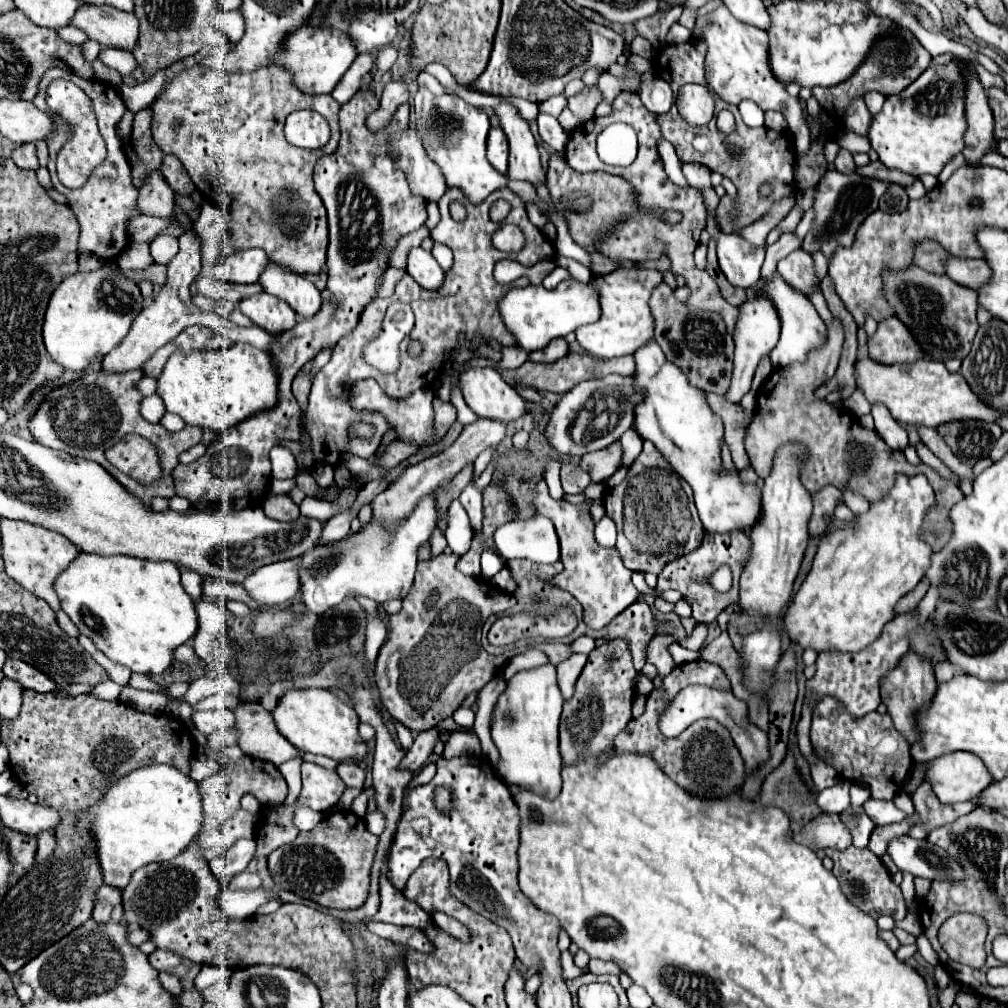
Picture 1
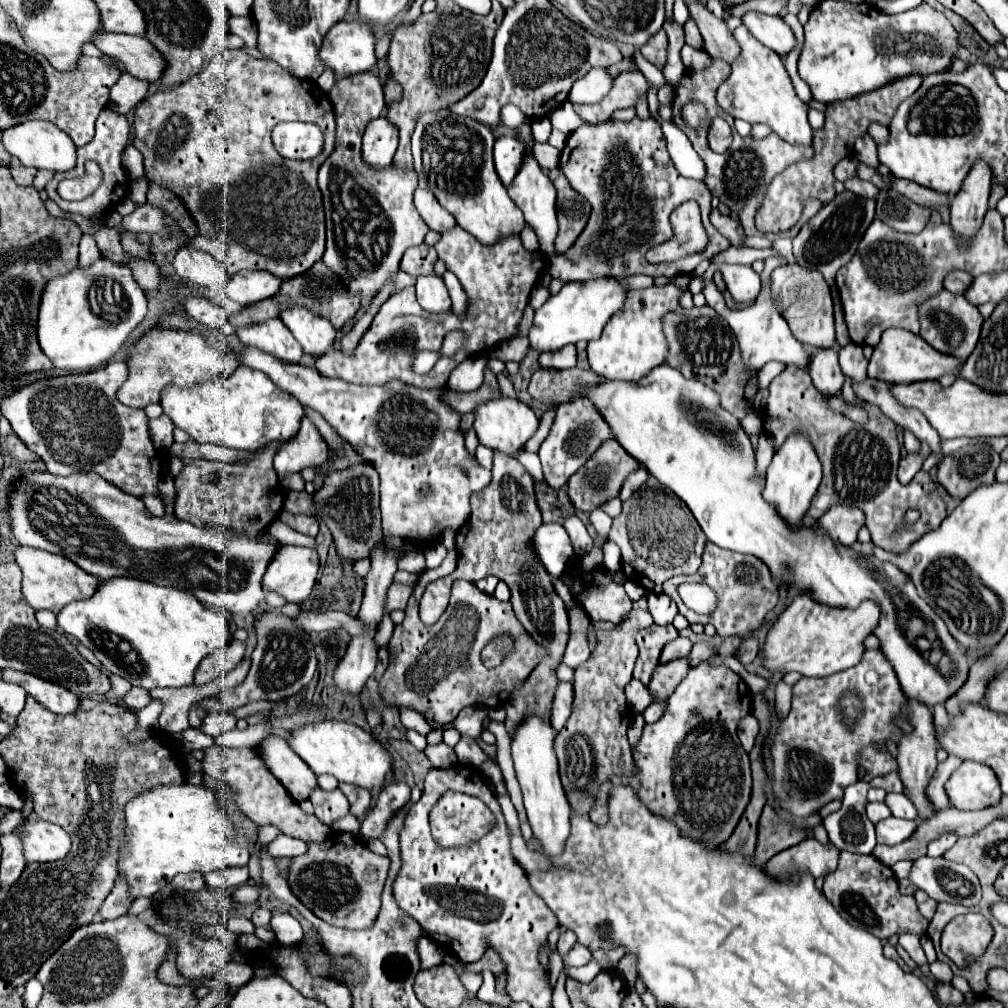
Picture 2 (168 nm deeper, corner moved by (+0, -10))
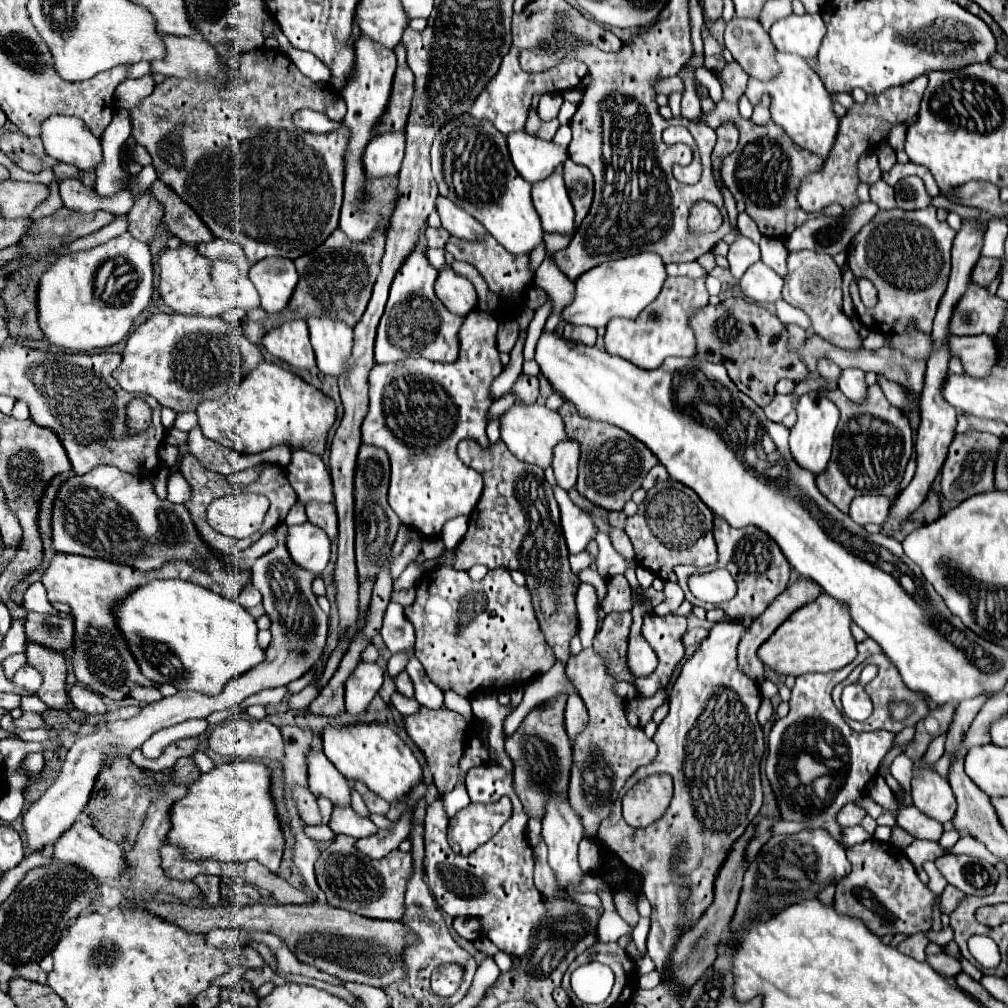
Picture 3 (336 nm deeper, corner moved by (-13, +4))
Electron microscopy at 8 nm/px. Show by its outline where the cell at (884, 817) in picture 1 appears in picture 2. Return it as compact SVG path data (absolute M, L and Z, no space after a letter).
M886 818L876 824L876 838L880 844L898 844L900 840L906 840L916 830L914 820L902 820L902 818Z

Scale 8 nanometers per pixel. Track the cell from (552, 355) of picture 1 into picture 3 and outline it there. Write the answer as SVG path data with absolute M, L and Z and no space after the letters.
M567 324L567 326L565 326L563 336L565 336L567 340L583 342L583 344L587 344L587 346L593 346L595 340L597 340L595 328L589 328L589 326L573 326L573 324Z

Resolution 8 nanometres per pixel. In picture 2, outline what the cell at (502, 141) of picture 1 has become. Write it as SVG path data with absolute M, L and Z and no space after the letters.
M500 136L494 144L494 164L496 164L496 172L502 180L504 186L508 186L518 168L520 168L520 160L524 154L524 144L512 136Z

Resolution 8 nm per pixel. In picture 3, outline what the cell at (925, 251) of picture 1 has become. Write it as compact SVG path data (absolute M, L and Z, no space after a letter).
M979 258L977 266L973 268L973 282L987 288L989 282L999 274L1001 270L1001 260L999 258Z

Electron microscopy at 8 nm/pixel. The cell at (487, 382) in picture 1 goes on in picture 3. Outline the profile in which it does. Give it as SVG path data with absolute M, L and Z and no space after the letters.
M515 404L509 412L501 416L501 440L507 444L507 448L517 460L535 464L545 470L551 466L553 448L559 442L565 442L567 434L565 434L565 424L557 412L547 410L543 404L529 404L529 406Z

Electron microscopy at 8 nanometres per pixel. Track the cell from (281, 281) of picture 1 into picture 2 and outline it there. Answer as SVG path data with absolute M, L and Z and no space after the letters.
M302 304L286 306L280 320L290 328L306 354L326 354L336 338L336 330L330 320L310 312Z

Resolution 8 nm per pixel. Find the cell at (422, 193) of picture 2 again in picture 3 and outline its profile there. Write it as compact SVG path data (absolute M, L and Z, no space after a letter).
M439 196L437 212L441 216L443 228L455 238L461 238L467 242L479 242L487 234L487 230L473 216L465 214L465 210L461 210L459 206L453 206L453 202L449 198Z

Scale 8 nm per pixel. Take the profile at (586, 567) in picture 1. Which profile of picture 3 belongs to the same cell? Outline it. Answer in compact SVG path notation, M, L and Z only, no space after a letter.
M625 576L607 578L607 596L601 604L605 614L611 612L627 612L631 610L631 586Z

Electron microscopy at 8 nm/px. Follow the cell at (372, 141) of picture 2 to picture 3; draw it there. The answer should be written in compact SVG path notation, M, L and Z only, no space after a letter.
M393 132L393 134L381 134L373 138L365 152L363 152L363 170L367 178L383 178L383 176L395 176L401 170L405 150L405 134Z

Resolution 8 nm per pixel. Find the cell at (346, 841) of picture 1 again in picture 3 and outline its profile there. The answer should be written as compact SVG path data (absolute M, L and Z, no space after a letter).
M337 836L335 842L321 852L315 864L315 874L329 906L345 908L367 918L399 920L405 914L405 890L413 876L413 858L401 850L393 850L381 860L371 860L361 852L357 854L353 838Z

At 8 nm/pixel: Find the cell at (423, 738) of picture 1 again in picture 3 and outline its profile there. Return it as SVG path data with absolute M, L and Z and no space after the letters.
M407 798L407 804L409 804L409 810L407 810L407 814L403 814L397 822L393 822L393 828L391 830L379 830L379 834L377 836L369 836L369 838L361 838L361 840L357 840L357 844L355 844L355 848L359 850L359 852L363 852L365 856L369 856L369 858L373 858L373 860L381 860L383 856L387 856L391 850L395 850L395 848L399 848L399 844L403 842L403 840L407 840L407 836L409 836L409 812L411 812L411 800Z

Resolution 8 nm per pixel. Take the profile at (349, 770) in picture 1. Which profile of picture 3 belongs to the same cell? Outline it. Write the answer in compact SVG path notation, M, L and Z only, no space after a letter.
M361 782L355 784L355 790L361 794L365 806L369 808L371 814L381 814L385 816L389 812L389 804L383 800L383 798L377 798L377 794L373 794L371 790L365 790L365 786L361 786Z

